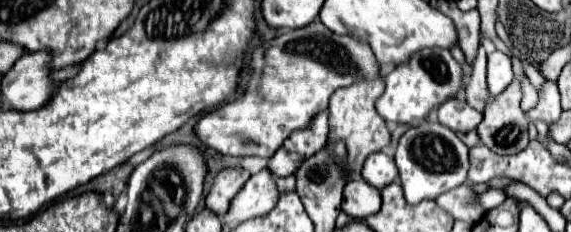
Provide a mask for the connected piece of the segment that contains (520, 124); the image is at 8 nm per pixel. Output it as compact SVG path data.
M515 79L501 95L497 95L483 113L483 121L477 127L481 143L491 151L503 155L519 153L529 145L529 121L519 107L521 81Z

